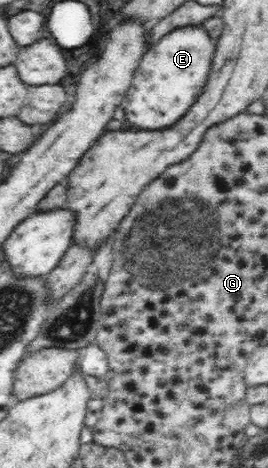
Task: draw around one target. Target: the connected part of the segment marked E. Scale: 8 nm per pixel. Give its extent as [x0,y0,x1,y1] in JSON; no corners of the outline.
[120,25,215,129]

